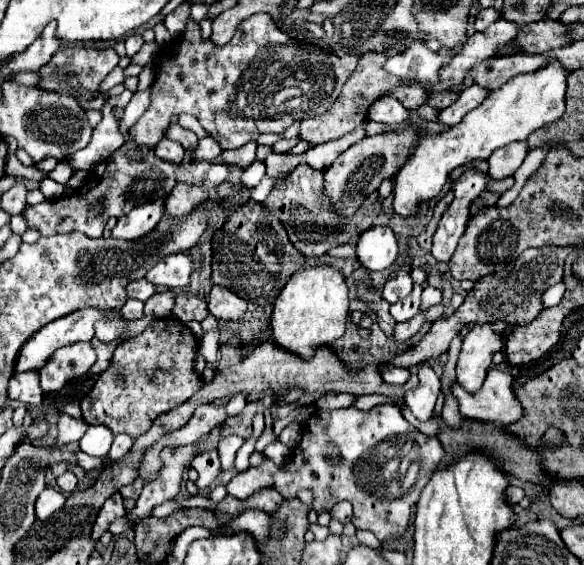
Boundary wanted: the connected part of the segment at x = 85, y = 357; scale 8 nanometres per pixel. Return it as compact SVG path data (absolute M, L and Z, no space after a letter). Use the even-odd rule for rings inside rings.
M89 342L64 346L64 350L58 350L56 358L40 370L40 388L62 390L70 380L84 376L96 360L96 352Z

